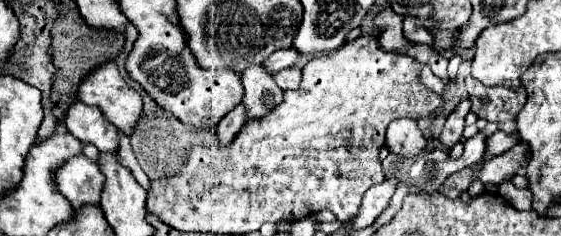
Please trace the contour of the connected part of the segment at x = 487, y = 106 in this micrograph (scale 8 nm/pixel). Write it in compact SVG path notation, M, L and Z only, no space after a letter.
M473 77L465 79L467 93L471 97L471 111L485 119L497 121L499 129L505 133L513 133L517 129L517 115L527 103L527 93L523 87L507 89L507 87L485 87Z

